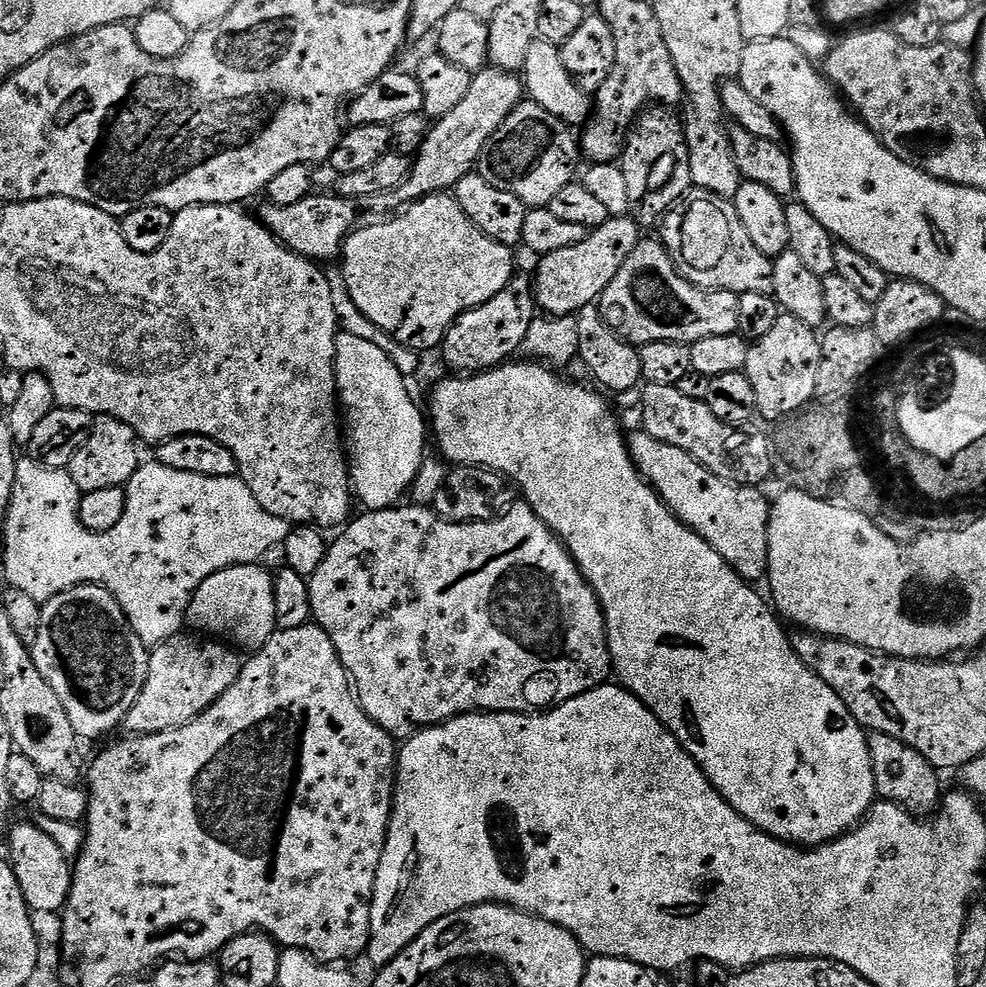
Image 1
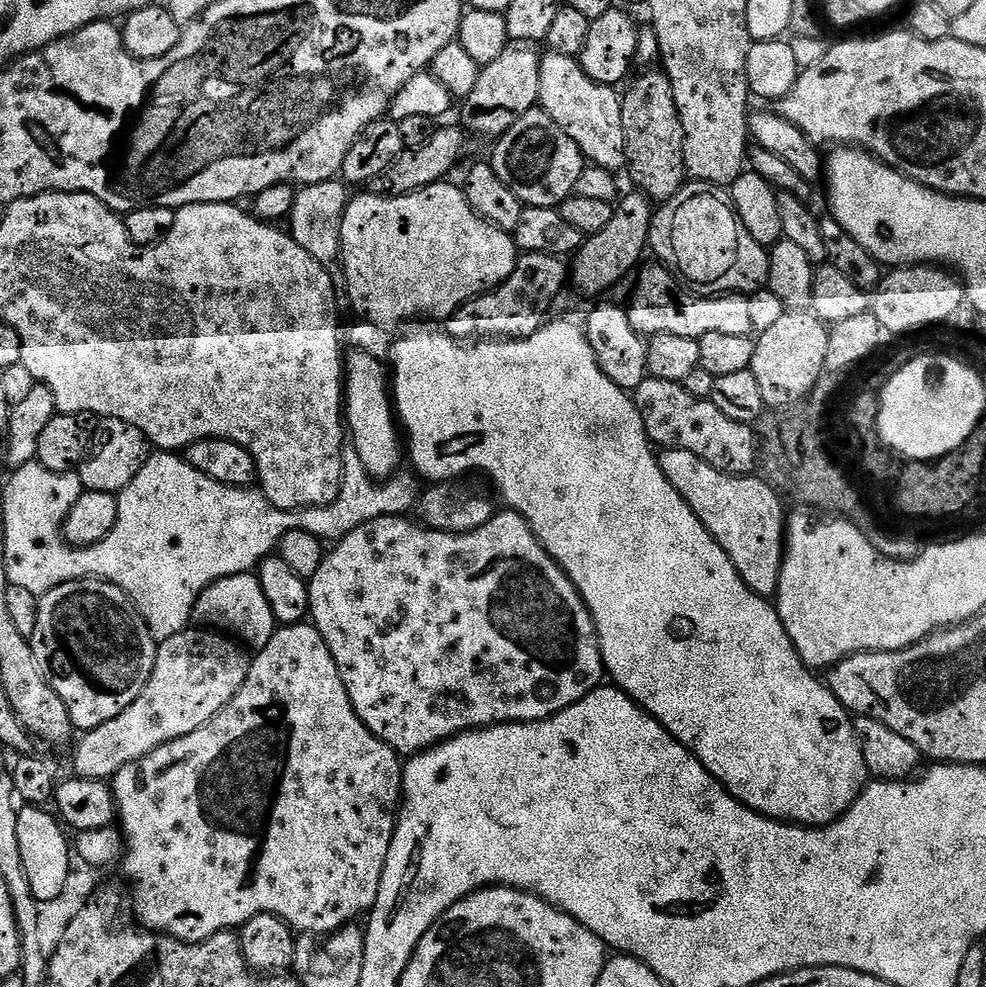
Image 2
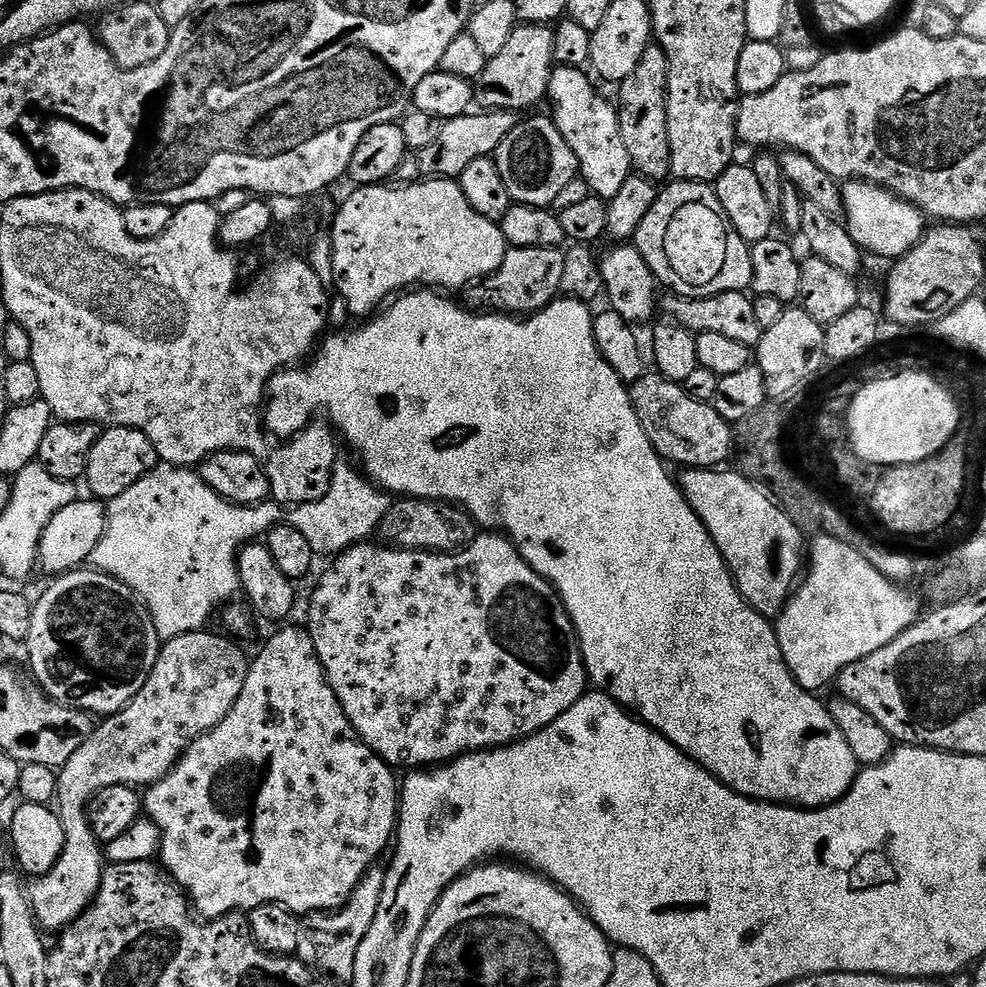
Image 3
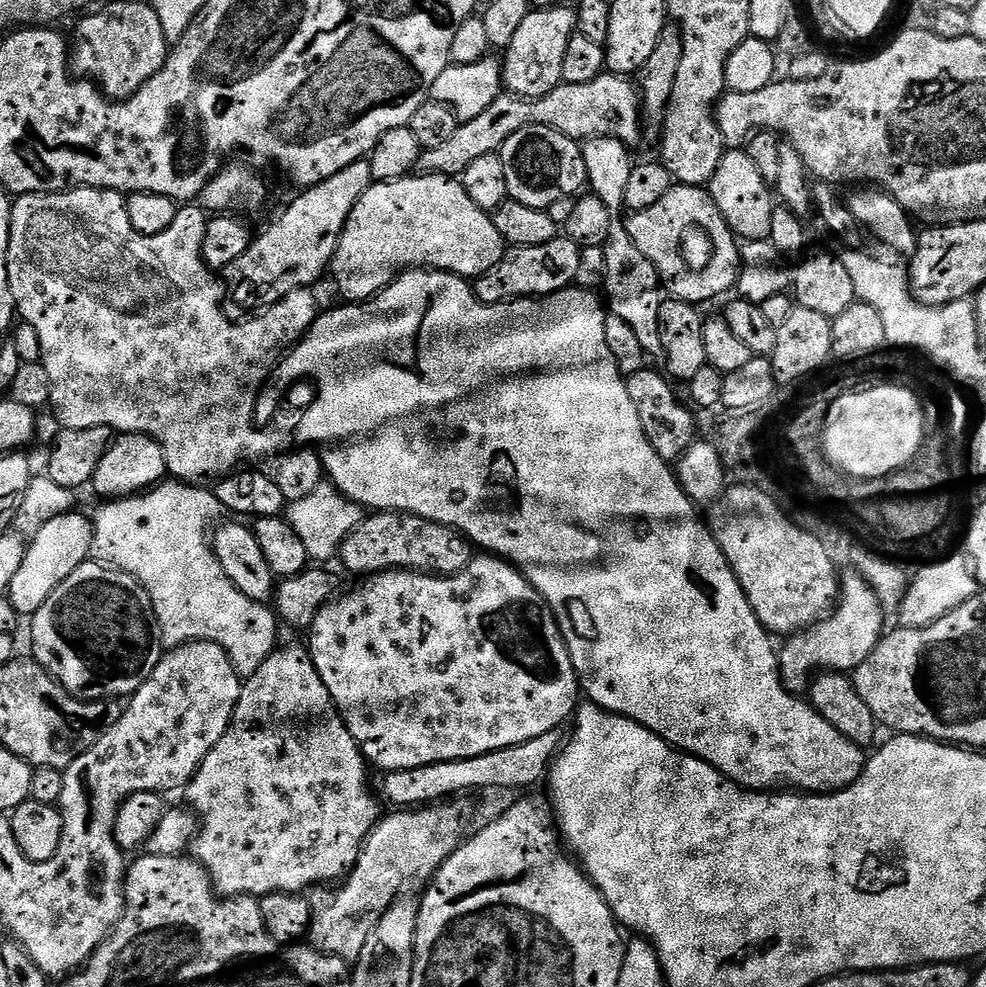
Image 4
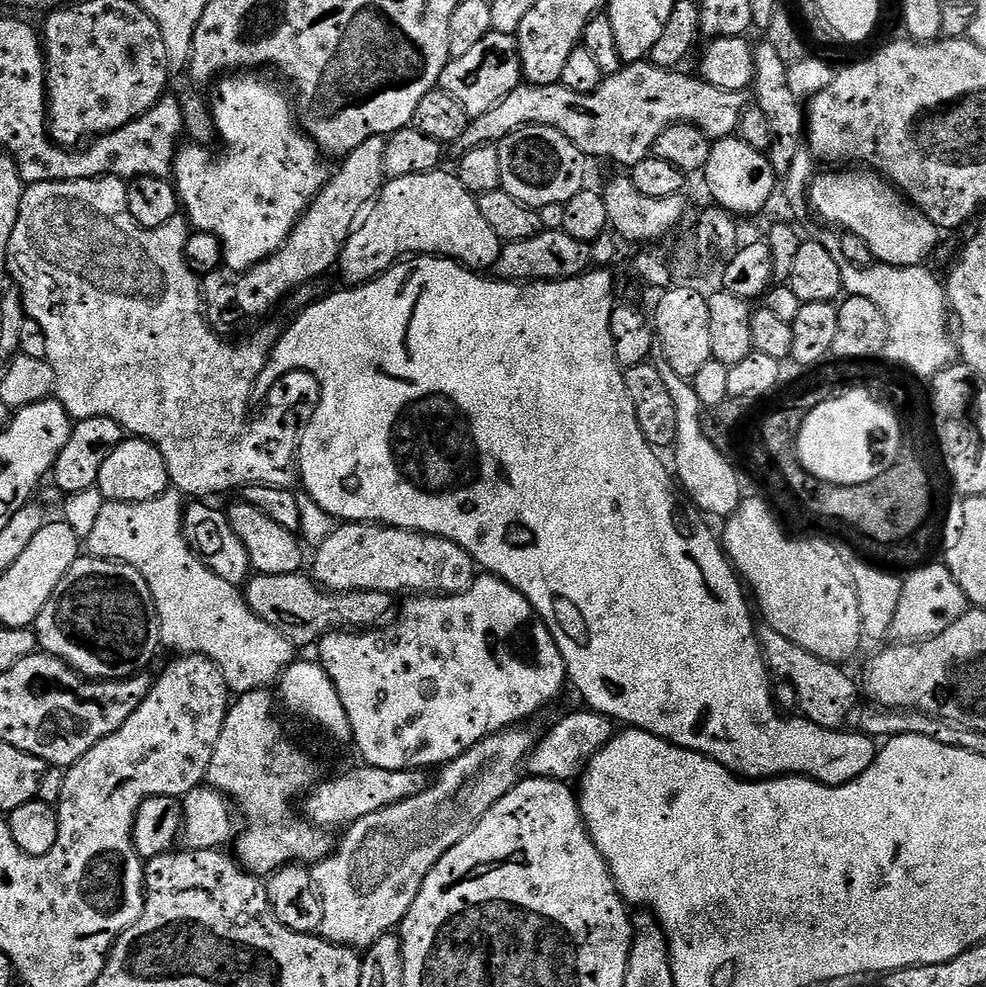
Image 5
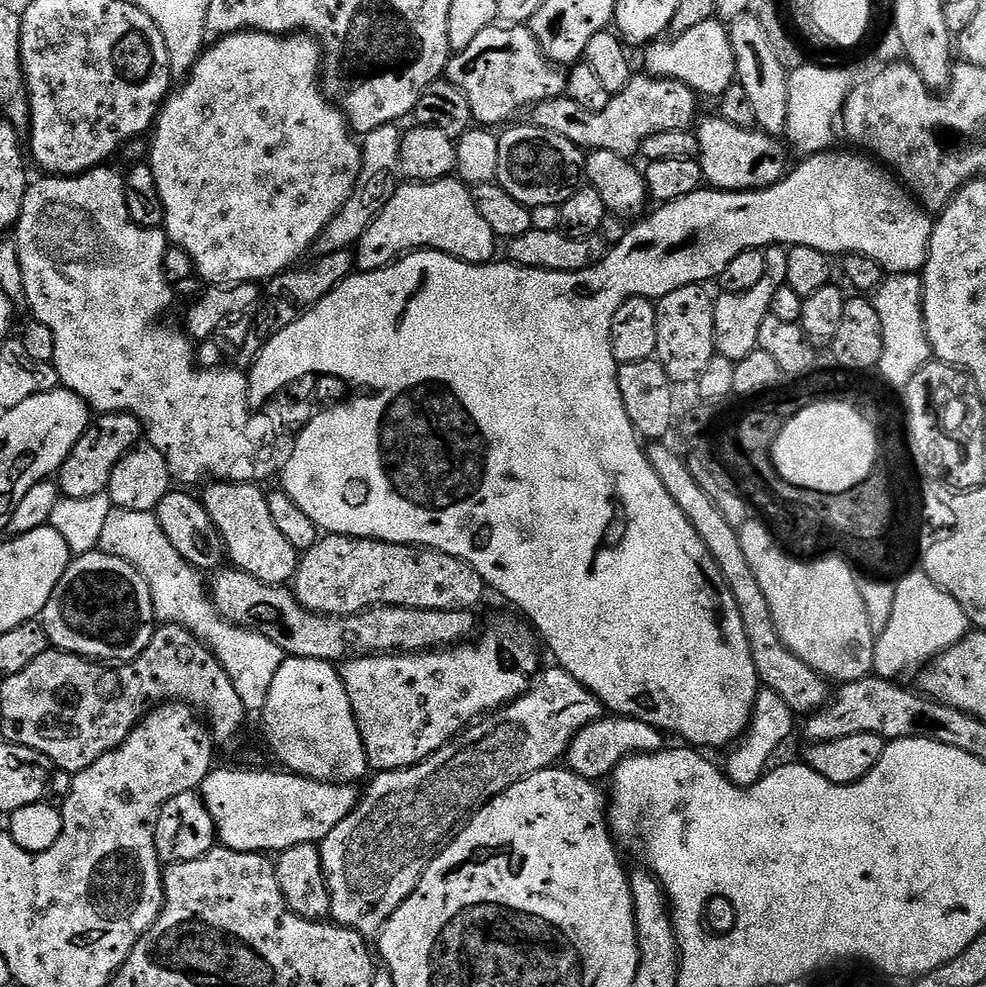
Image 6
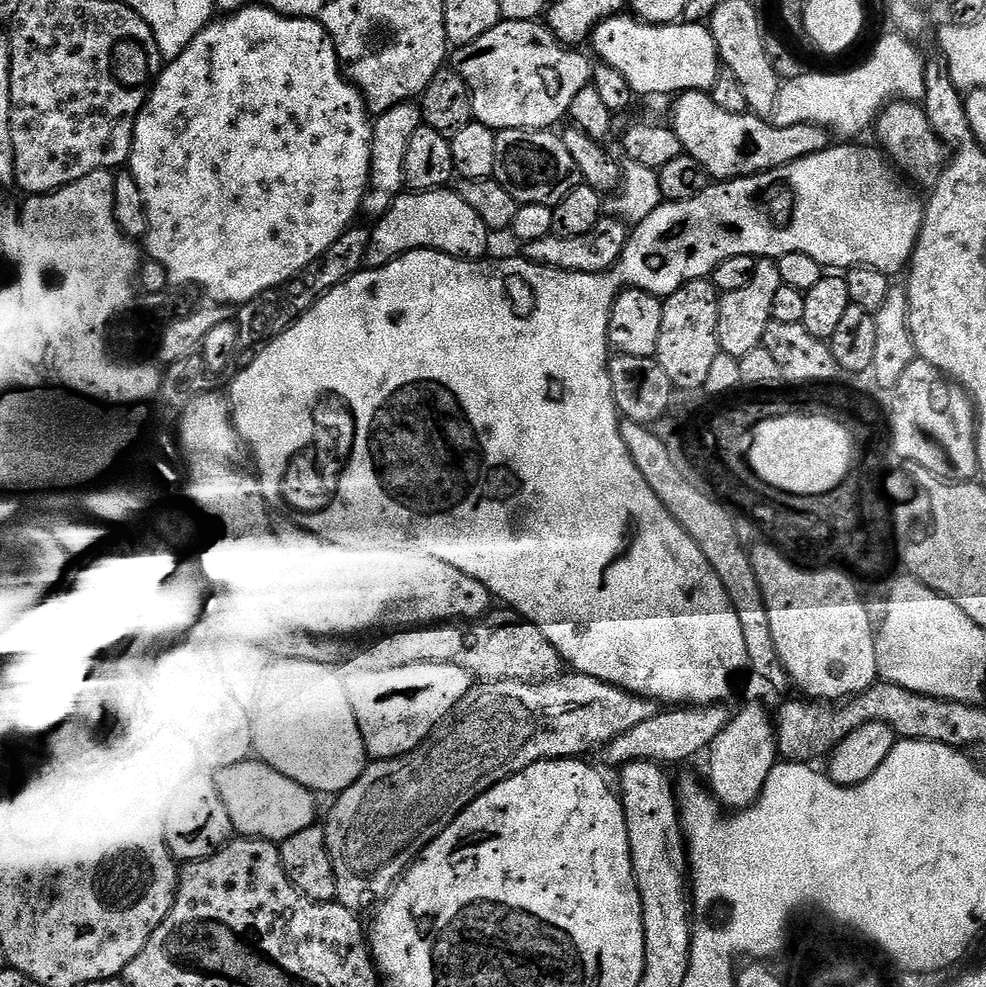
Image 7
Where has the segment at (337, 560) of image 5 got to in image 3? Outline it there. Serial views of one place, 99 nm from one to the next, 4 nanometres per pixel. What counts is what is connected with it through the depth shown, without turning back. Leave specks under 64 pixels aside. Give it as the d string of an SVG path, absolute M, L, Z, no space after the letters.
M400 498L392 503L381 522L378 536L385 545L409 548L415 552L451 552L453 554L476 541L478 525L463 508L443 500Z

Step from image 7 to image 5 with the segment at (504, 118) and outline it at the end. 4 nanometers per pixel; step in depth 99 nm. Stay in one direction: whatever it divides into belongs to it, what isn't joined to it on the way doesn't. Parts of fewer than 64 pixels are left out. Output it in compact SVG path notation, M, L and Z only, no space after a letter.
M491 31L486 38L482 38L482 42L478 42L478 46L474 46L474 50L462 54L462 58L449 59L438 86L450 94L450 98L454 98L471 118L486 114L486 110L494 110L494 106L498 106L498 102L502 102L502 98L506 98L506 94L513 92L520 83L522 73L515 35Z

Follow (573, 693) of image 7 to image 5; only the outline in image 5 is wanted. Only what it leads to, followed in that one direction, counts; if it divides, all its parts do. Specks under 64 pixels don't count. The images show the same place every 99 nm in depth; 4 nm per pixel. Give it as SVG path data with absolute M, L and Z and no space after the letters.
M513 726L504 729L503 732L494 734L490 738L486 738L482 742L478 742L470 750L466 750L466 754L462 754L456 760L451 760L450 763L443 765L435 773L435 776L437 775L436 780L434 776L428 787L423 788L418 794L414 794L414 798L406 798L404 802L398 802L394 806L386 806L374 814L366 814L366 818L347 825L346 831L343 833L345 836L338 840L332 853L326 859L311 865L312 877L320 890L320 901L324 903L322 906L322 926L320 927L319 935L323 936L325 940L341 944L347 948L367 950L372 947L374 942L378 942L378 938L387 936L393 930L399 929L401 922L404 921L406 914L410 910L410 906L414 906L414 898L418 898L418 890L422 890L422 882L426 882L426 874L430 874L430 870L439 862L442 854L446 854L446 850L458 846L458 842L462 842L462 838L466 838L466 834L470 834L470 830L474 830L474 826L478 826L478 822L482 822L482 818L488 813L490 806L494 806L494 802L498 802L513 786L520 783L522 769L525 767L527 758L532 752L534 743L534 736L531 736L526 729L527 727L524 726Z

